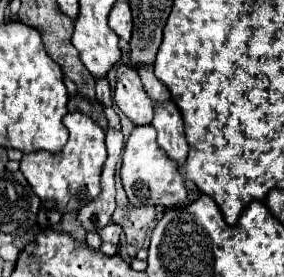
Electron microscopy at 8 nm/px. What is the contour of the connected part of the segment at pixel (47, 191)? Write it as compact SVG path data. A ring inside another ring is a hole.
M75 112L63 118L63 124L69 130L69 142L59 154L31 152L21 158L21 172L31 184L33 192L41 198L41 204L53 202L53 210L67 214L81 210L85 204L95 200L101 194L101 172L107 160L105 150L105 132L85 114Z

